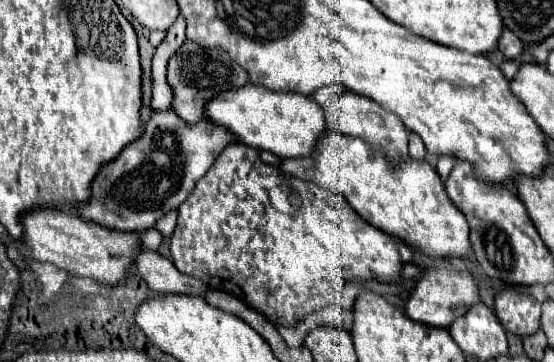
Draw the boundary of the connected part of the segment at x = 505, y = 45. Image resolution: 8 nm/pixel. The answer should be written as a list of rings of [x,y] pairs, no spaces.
[[[503,28],[499,42],[497,42],[497,50],[505,56],[505,58],[517,58],[523,52],[523,42],[519,38],[515,38],[515,34],[511,34],[511,30]]]

